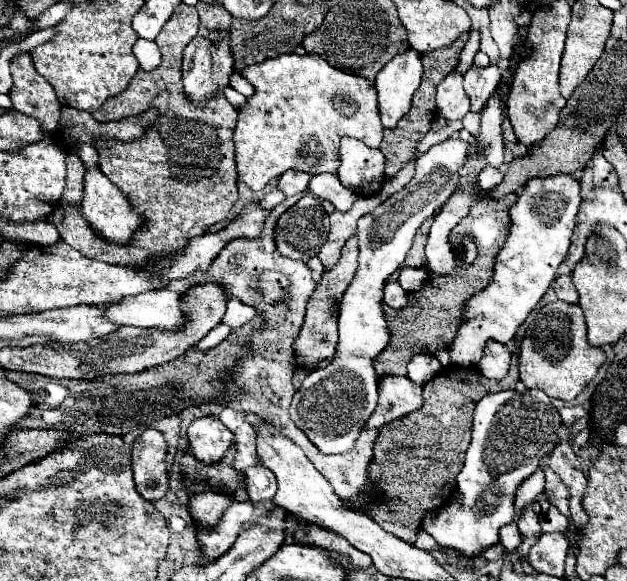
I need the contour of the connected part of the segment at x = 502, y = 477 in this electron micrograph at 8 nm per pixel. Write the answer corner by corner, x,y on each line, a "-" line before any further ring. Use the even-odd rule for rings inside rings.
525,390
525,392
495,392
487,394
475,406
473,414
473,438
465,454
465,466
457,476
457,490
461,492
459,504
447,504
439,512
431,512
423,518
421,528
429,532
439,544
451,548
463,556
475,556
481,550
493,546
499,540
499,528
515,520
515,492
527,476
531,476
551,454
559,442
557,430
561,428
561,416
551,404
551,398
543,390

